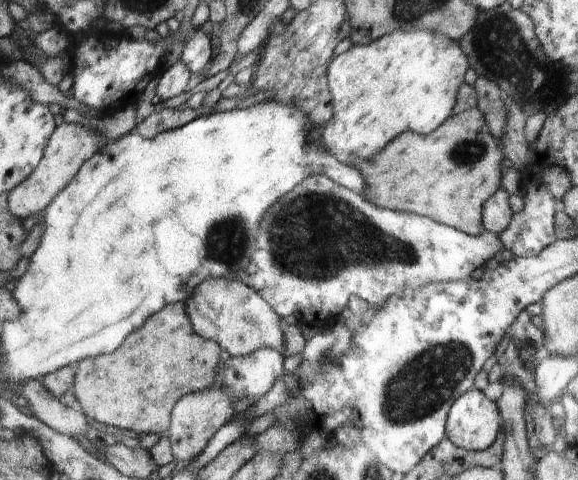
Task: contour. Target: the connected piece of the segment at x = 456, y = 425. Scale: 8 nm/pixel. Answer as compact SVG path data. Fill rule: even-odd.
M482 391L465 392L448 413L447 437L453 445L466 450L487 449L501 429L499 410Z

